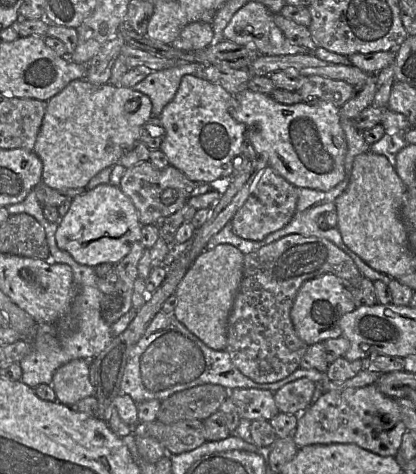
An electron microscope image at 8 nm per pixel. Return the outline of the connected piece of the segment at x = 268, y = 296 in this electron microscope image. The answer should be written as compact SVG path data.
M290 234L244 255L243 278L227 324L227 346L234 366L256 383L273 383L300 367L308 345L295 332L290 311L305 281L333 274L344 286L363 276L353 259L328 239Z

